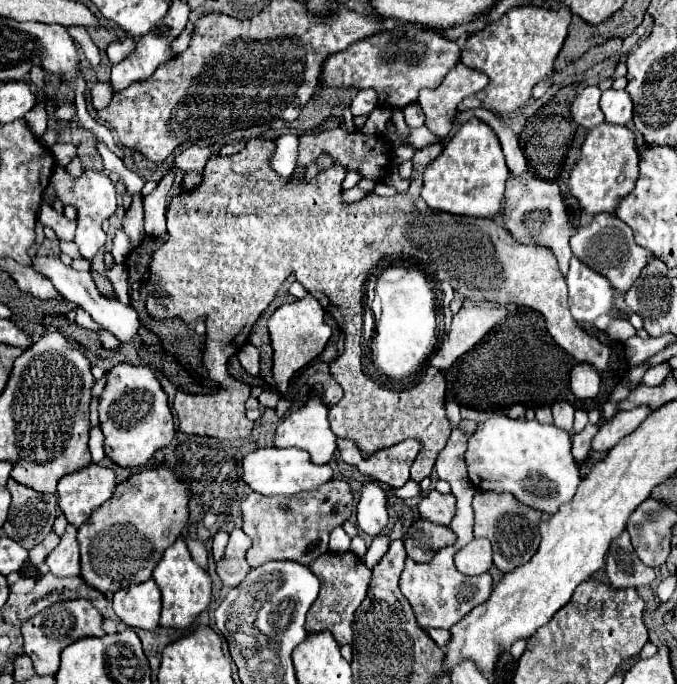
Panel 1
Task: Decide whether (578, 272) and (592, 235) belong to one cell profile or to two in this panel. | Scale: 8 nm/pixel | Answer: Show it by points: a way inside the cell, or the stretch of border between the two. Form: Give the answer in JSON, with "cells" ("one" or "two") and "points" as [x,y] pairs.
{"cells":"two","points":[[572,255],[584,261],[585,264],[589,265],[589,268],[598,272],[601,276],[605,276],[614,290]]}

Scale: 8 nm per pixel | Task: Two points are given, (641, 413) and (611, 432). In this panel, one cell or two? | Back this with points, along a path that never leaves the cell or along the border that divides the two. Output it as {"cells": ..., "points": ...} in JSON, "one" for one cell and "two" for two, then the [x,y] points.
{"cells":"one","points":[[625,422]]}

